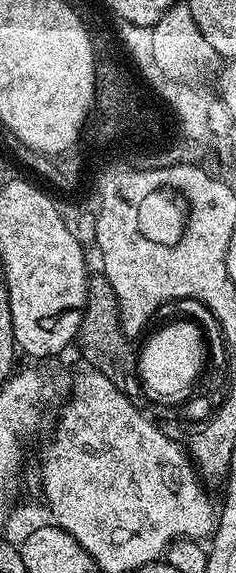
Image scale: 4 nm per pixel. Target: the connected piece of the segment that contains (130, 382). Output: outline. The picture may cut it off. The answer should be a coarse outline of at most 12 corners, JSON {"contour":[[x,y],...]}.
{"contour":[[90,275],[79,345],[87,366],[129,399],[143,398],[137,352],[118,298]]}

